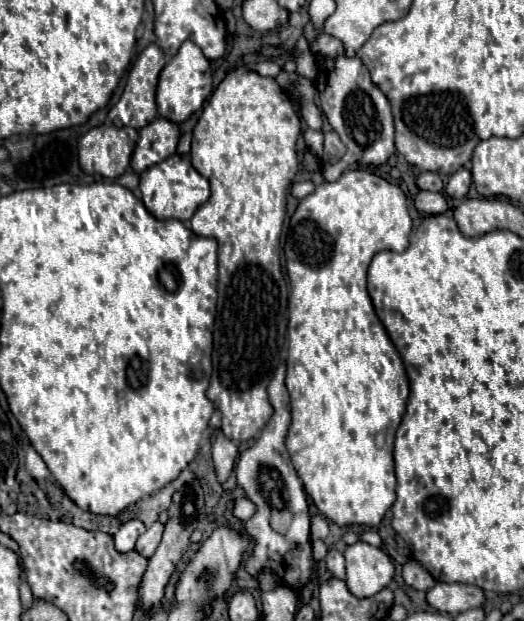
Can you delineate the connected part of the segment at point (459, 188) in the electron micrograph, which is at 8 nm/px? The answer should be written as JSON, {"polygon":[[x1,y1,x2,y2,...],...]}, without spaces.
{"polygon":[[459,169,455,175,451,175,445,191,451,199,461,201,461,199,465,199,469,187,471,187,471,173,467,169]]}

